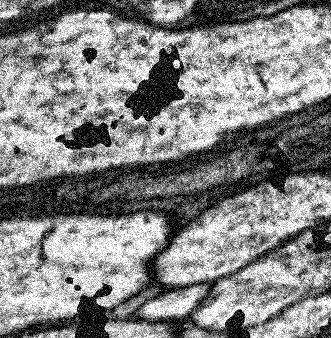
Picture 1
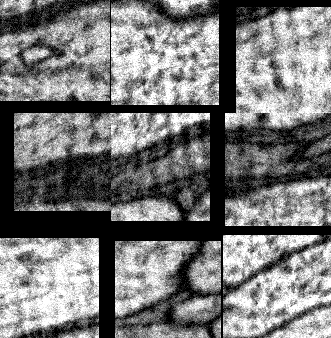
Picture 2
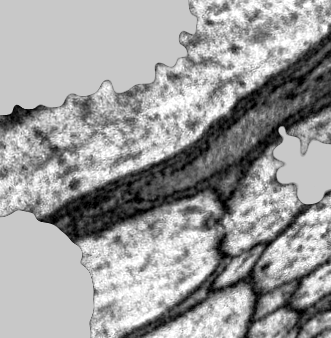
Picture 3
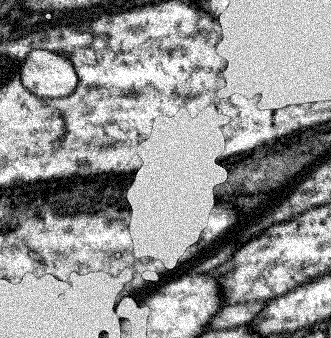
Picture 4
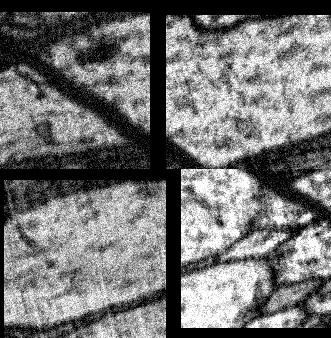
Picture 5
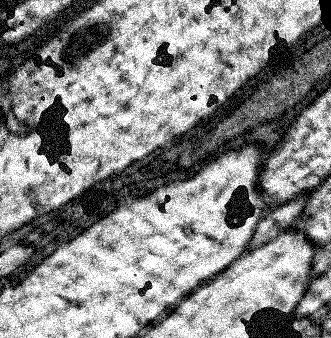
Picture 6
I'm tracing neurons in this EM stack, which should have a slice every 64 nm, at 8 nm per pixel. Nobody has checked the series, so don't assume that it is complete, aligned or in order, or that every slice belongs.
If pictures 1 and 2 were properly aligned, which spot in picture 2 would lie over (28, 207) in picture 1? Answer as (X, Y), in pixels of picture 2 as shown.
(42, 197)

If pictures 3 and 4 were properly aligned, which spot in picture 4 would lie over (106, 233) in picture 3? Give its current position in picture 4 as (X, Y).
(105, 224)

